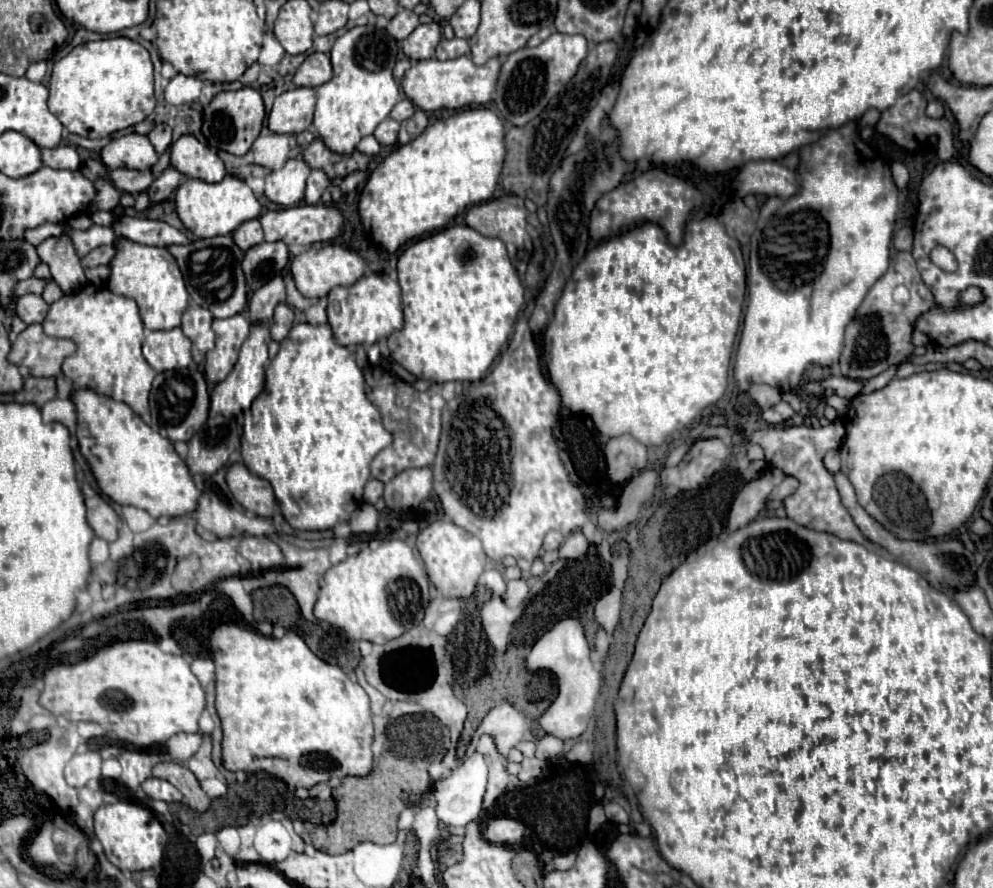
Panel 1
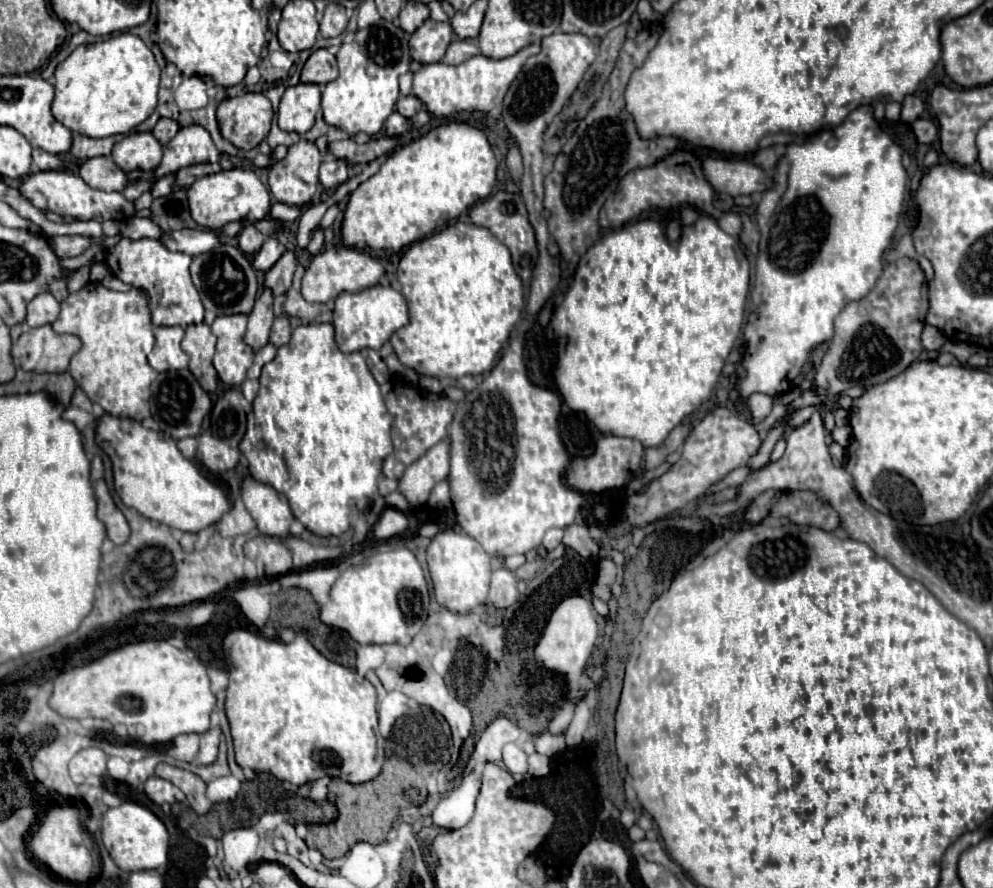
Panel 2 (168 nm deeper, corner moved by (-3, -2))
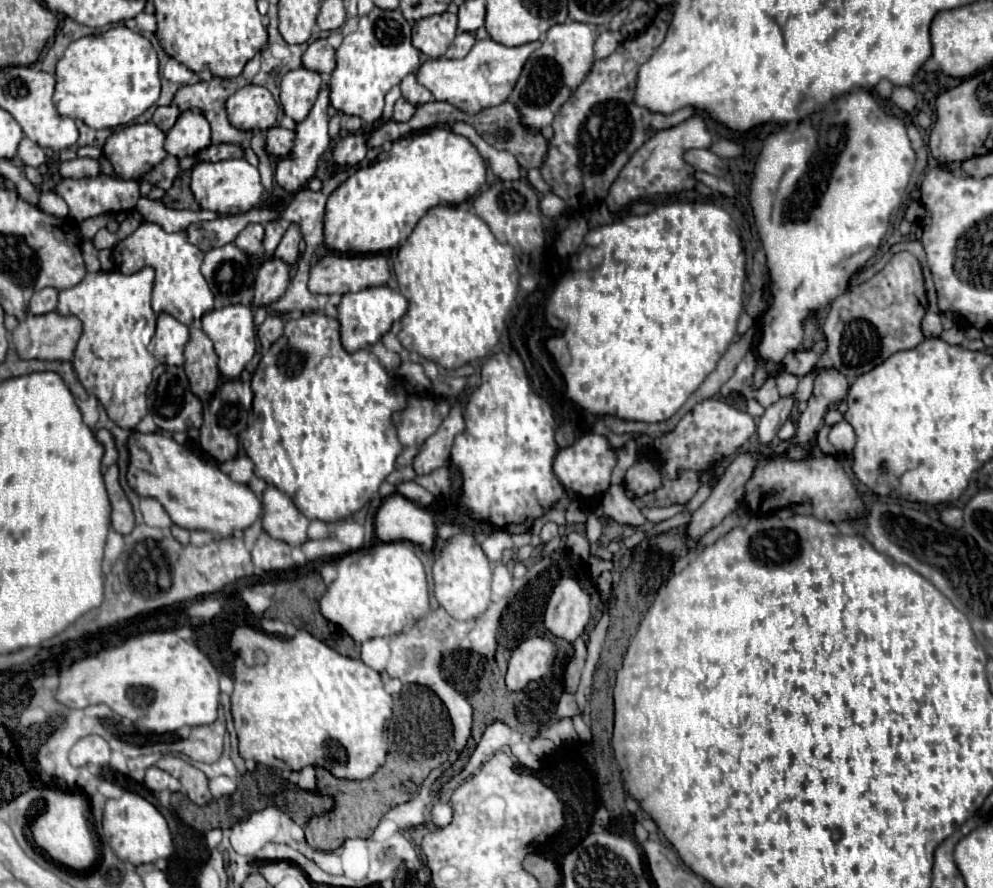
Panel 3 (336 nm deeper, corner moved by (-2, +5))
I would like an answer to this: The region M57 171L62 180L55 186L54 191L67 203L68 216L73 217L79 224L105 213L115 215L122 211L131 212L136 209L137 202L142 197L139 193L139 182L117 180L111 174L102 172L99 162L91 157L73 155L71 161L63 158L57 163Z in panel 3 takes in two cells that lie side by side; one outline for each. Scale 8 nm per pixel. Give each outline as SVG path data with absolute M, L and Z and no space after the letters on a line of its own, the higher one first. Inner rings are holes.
M75 155L72 156L71 161L65 161L65 158L61 159L61 162L57 163L57 171L65 179L96 177L96 174L102 173L97 160L91 159L91 157L77 157Z
M104 172L96 174L96 177L82 179L62 178L55 186L54 191L67 203L68 216L73 217L79 224L82 221L86 221L86 219L105 213L115 215L122 211L131 212L136 209L137 202L142 197L141 193L139 193L139 182L117 180L116 177Z

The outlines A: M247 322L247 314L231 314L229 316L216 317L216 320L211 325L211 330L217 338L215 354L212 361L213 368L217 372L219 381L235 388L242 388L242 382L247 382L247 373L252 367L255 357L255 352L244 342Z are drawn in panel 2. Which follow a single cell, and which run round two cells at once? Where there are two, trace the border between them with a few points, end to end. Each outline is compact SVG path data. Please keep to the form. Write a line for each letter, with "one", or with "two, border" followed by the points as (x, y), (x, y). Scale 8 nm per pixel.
A: one

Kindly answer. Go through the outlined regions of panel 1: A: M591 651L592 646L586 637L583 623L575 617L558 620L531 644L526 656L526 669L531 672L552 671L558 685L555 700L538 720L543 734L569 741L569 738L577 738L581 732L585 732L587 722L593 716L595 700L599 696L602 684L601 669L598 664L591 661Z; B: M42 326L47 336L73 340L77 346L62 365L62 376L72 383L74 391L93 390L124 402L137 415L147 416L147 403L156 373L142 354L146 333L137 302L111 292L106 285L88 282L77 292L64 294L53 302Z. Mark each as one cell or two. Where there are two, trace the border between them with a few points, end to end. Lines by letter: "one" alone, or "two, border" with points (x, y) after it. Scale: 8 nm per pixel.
A: one
B: one

